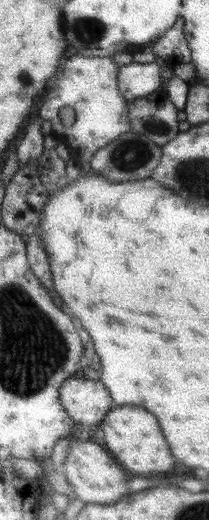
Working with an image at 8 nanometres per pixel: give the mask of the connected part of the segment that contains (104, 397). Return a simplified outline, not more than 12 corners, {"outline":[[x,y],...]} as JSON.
{"outline":[[103,379],[63,383],[75,423],[101,427],[115,403]]}

